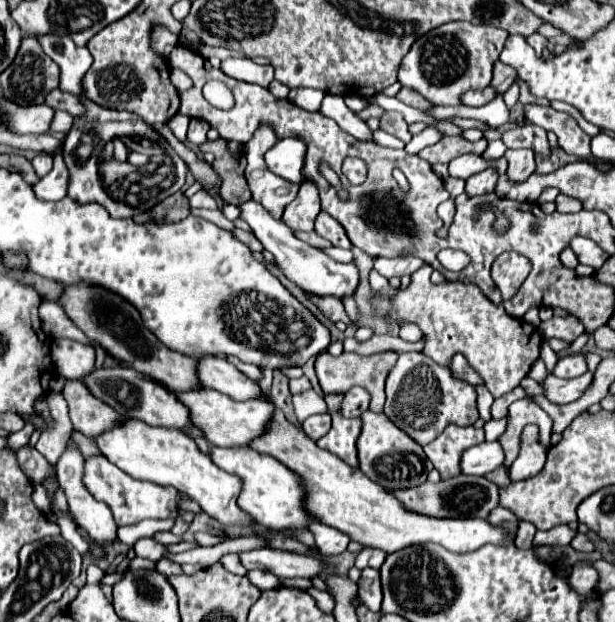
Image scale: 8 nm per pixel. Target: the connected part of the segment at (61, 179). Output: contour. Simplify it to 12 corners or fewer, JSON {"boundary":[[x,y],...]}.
{"boundary":[[62,149],[53,157],[53,168],[36,186],[40,200],[60,200],[68,192],[70,174]]}

